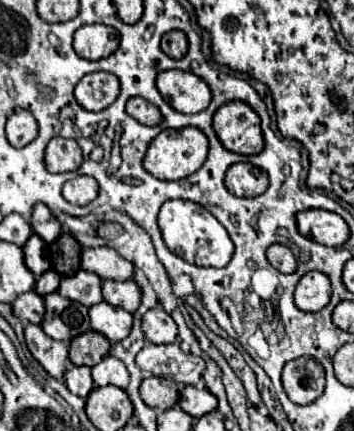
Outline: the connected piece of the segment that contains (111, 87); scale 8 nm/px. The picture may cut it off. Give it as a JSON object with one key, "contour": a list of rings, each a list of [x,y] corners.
{"contour":[[[88,73],[74,89],[76,101],[88,111],[102,111],[118,97],[118,77],[112,73]]]}

